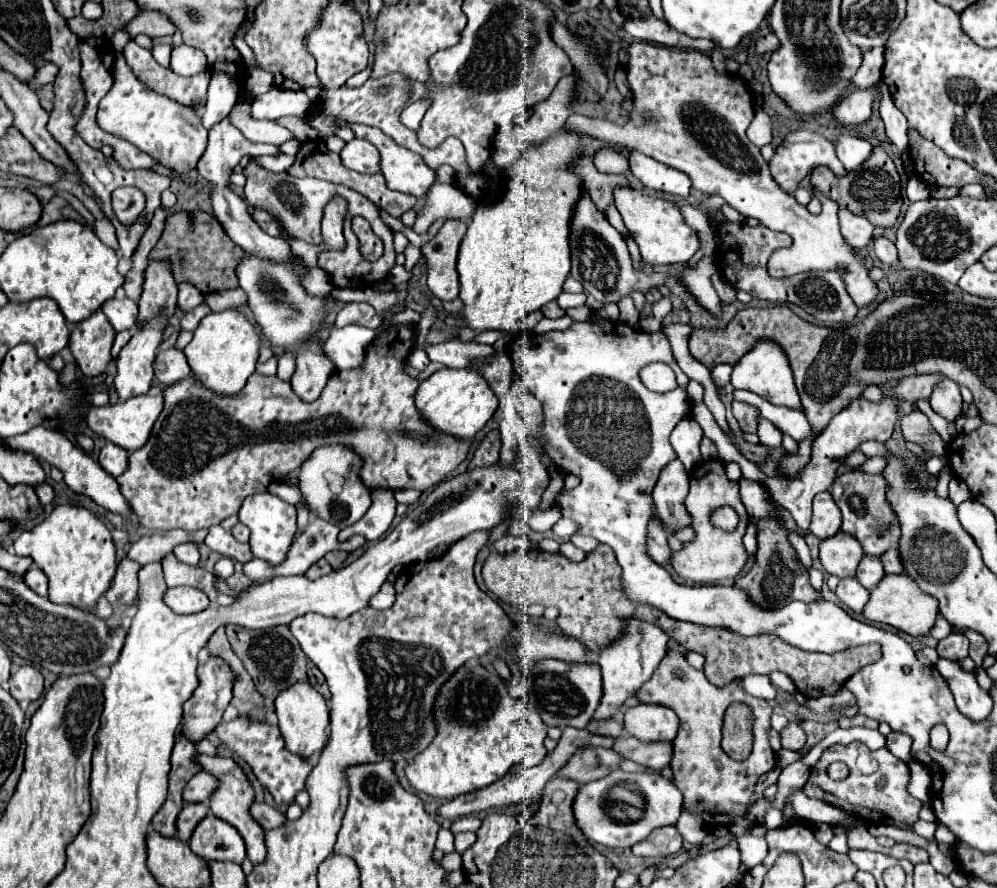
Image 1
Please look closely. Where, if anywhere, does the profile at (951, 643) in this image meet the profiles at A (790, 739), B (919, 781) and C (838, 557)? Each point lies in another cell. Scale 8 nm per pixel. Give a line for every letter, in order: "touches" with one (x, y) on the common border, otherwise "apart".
A: apart
B: apart
C: apart

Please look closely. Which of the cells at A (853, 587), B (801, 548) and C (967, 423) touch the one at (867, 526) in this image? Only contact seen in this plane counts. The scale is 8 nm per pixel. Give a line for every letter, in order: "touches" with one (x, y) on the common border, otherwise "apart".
A: apart
B: apart
C: apart

